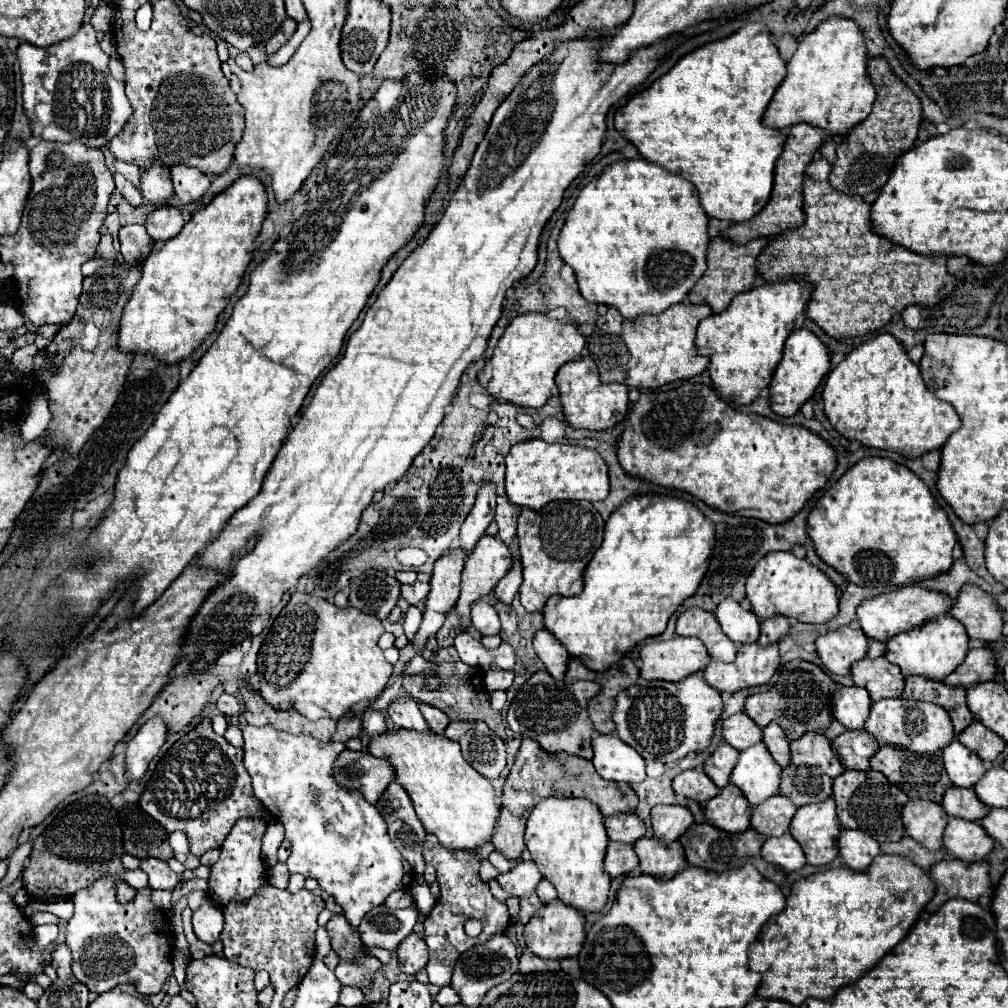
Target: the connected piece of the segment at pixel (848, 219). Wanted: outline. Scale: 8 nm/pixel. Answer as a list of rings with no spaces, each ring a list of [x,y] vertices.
[[[820,158],[816,162],[812,162],[808,168],[806,168],[806,174],[804,174],[804,214],[806,214],[806,220],[800,228],[796,228],[794,232],[782,232],[780,236],[772,238],[770,240],[770,254],[768,254],[768,264],[766,264],[766,248],[760,252],[760,256],[756,258],[756,272],[766,280],[766,282],[774,282],[774,280],[788,280],[788,278],[806,278],[812,286],[814,286],[814,292],[810,296],[810,302],[806,306],[806,316],[816,322],[828,336],[836,338],[836,340],[846,340],[846,338],[858,338],[858,336],[864,336],[868,332],[876,332],[880,328],[884,328],[894,316],[898,316],[906,306],[910,304],[916,304],[916,306],[934,306],[938,304],[948,292],[952,292],[952,288],[956,286],[956,278],[952,274],[948,274],[946,270],[946,258],[944,256],[922,256],[922,254],[914,254],[902,246],[896,246],[896,244],[890,244],[886,238],[878,236],[874,230],[872,230],[872,220],[870,220],[870,204],[866,204],[862,198],[854,196],[844,196],[842,192],[836,192],[830,184],[828,184],[828,174],[830,174],[830,164]]]

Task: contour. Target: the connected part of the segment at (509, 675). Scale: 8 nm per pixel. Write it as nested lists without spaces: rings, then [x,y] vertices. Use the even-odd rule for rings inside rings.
[[[488,670],[488,672],[484,672],[484,688],[488,692],[508,690],[512,686],[512,680],[514,680],[514,672],[508,672],[508,670]]]

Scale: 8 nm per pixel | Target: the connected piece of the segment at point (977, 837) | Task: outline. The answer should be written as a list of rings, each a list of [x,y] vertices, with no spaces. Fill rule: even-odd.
[[[950,818],[944,832],[944,848],[964,862],[980,862],[992,852],[994,840],[978,822]]]

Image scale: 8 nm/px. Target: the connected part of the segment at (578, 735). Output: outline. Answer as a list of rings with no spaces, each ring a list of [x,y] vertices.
[[[540,670],[516,692],[508,708],[508,726],[524,738],[536,740],[548,754],[566,752],[592,760],[590,742],[594,728],[588,716],[588,702],[596,696],[596,692],[600,692],[600,684],[596,682],[576,682],[574,686],[566,686],[564,682],[556,682],[546,670]]]

